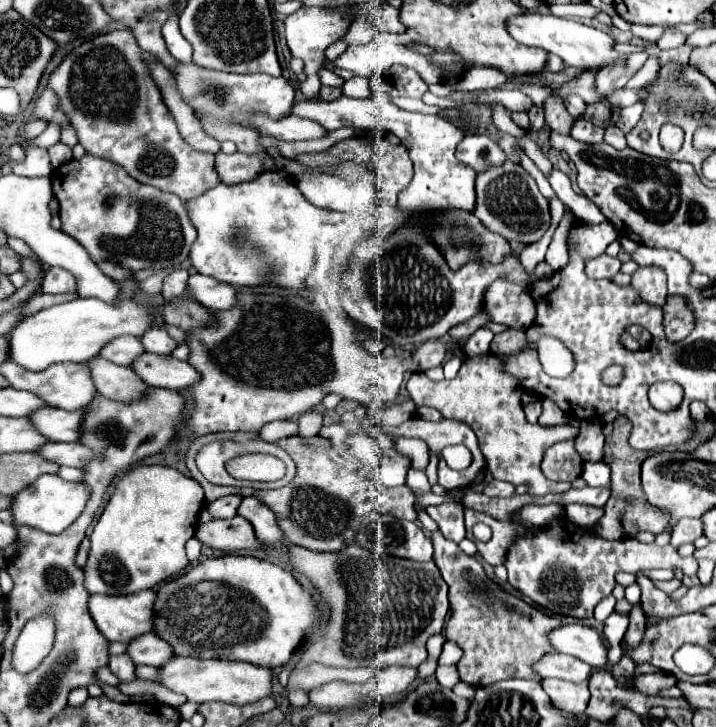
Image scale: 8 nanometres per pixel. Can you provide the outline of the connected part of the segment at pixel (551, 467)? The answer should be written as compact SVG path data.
M574 438L552 444L542 460L542 472L554 482L572 482L582 474L582 458L576 454Z

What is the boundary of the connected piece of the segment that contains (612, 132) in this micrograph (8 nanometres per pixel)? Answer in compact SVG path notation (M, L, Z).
M616 126L606 128L606 134L604 134L604 142L606 142L606 144L614 146L616 150L622 150L622 148L626 148L626 142L624 142L624 140L626 140L626 138L624 138L624 132L622 132L620 128L616 128Z

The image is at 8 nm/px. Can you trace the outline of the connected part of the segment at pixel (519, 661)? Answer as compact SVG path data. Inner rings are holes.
M440 532L432 534L432 544L434 562L450 588L450 620L446 624L446 638L456 642L464 652L458 662L460 680L476 688L508 678L530 678L540 682L532 664L536 664L544 654L556 652L548 634L564 622L494 584L474 556L466 556L456 542L446 540Z

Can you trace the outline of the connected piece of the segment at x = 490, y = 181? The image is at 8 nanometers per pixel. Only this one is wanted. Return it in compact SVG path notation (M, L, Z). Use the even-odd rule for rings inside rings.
M512 160L504 162L498 168L490 168L476 178L476 210L474 210L474 216L480 218L488 230L504 236L510 242L538 242L550 226L548 200L540 194L534 178L520 164L516 164Z

